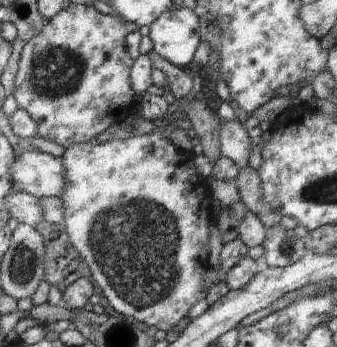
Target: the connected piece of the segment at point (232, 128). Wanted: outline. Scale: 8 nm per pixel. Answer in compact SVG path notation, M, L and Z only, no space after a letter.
M216 112L216 117L220 121L220 152L223 157L232 159L236 163L238 170L249 165L248 158L253 148L248 133L238 120L228 121L220 117Z

